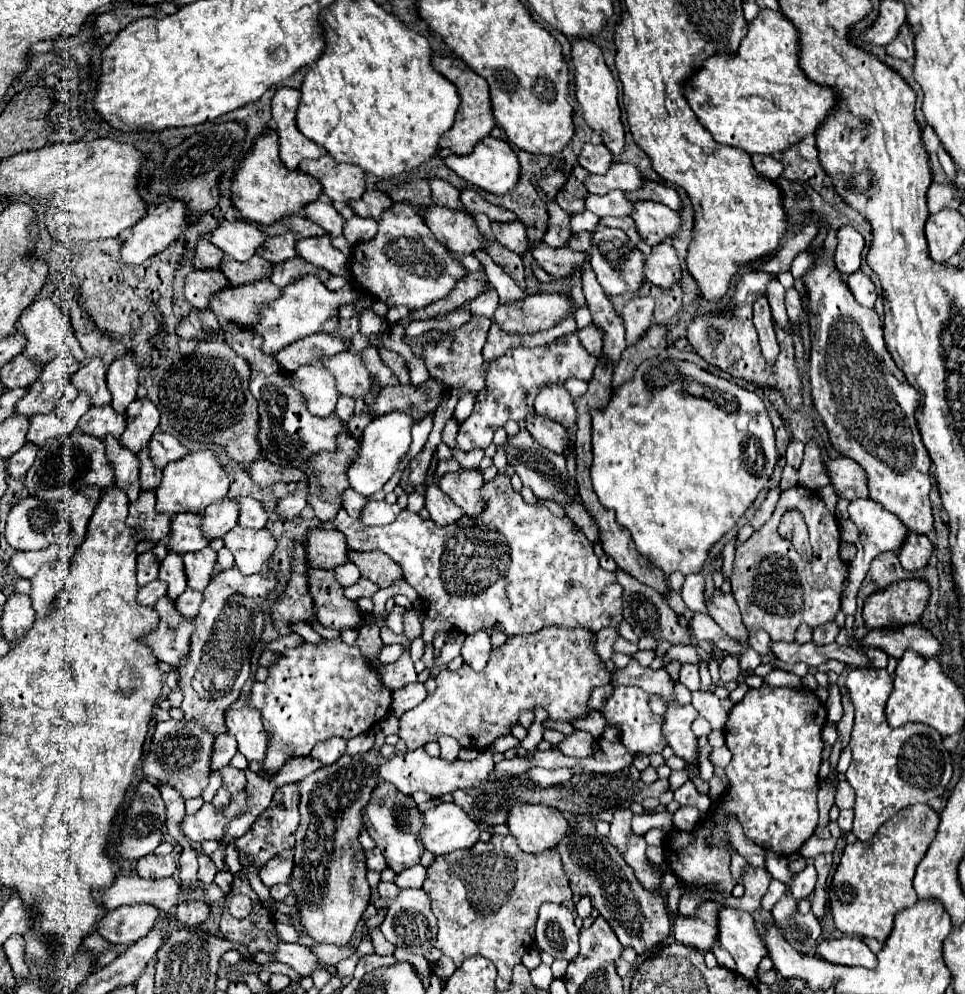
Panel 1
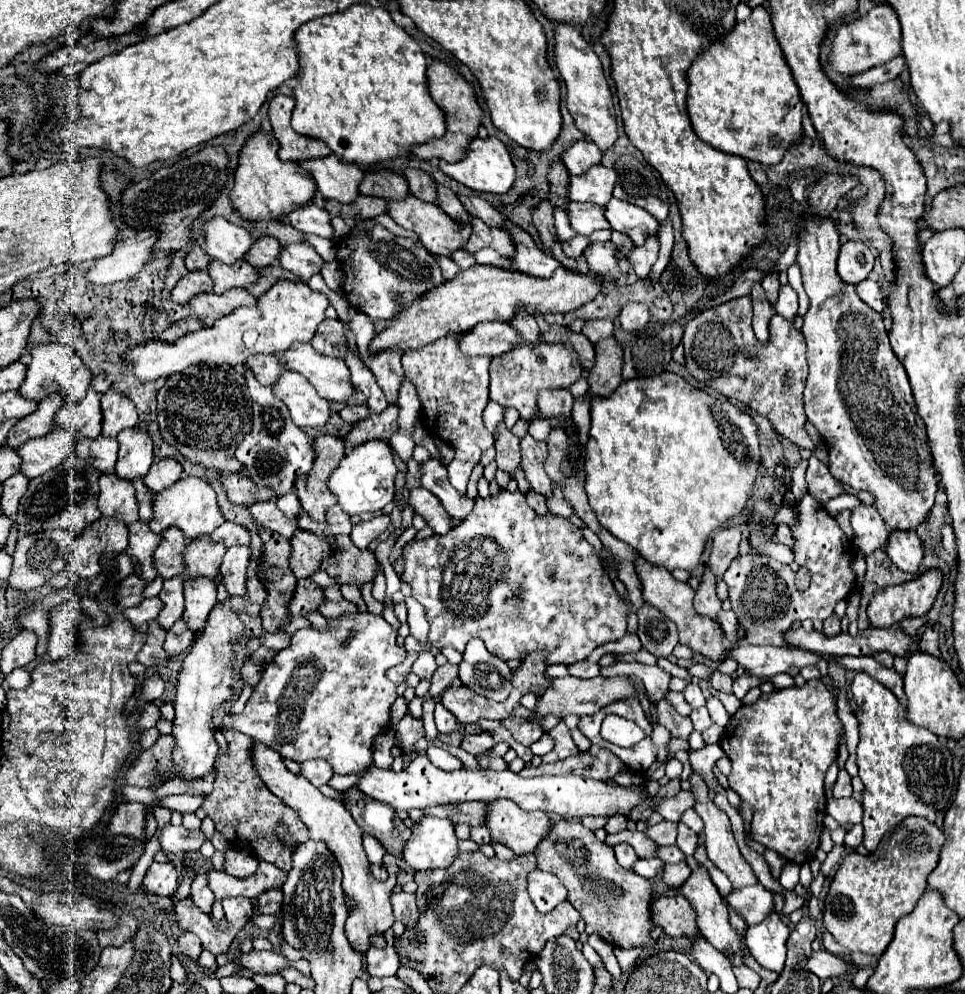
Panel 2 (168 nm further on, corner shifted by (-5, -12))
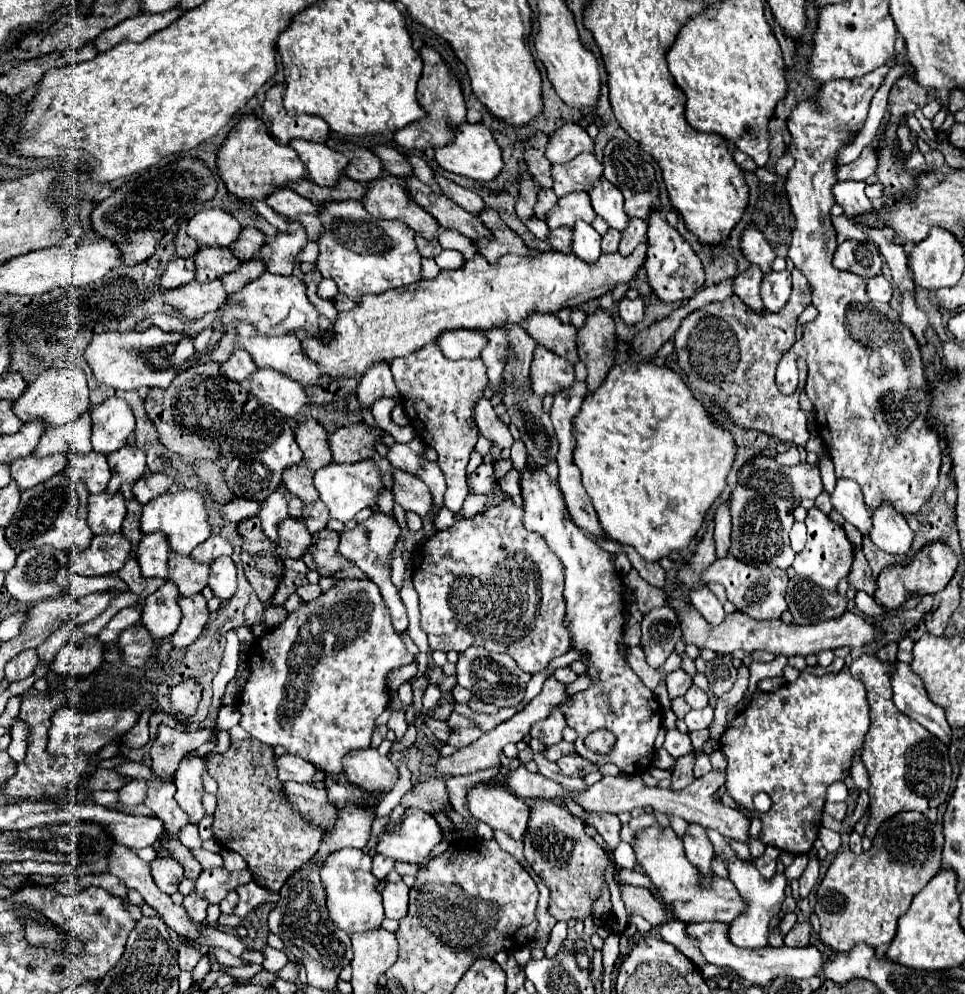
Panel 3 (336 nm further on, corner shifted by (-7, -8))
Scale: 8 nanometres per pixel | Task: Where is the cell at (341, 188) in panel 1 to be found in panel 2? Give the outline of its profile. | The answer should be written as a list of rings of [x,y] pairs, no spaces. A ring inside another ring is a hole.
[[[336,154],[302,160],[298,164],[312,176],[324,198],[350,204],[358,196],[358,182],[362,182],[364,172],[356,164],[344,164]]]

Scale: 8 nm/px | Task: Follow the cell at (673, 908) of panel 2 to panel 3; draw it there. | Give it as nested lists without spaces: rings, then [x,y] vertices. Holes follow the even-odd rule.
[[[622,884],[620,892],[622,892],[622,900],[628,914],[640,914],[652,926],[660,926],[666,922],[668,906],[664,906],[664,902],[660,902],[660,898],[654,896],[648,888]]]

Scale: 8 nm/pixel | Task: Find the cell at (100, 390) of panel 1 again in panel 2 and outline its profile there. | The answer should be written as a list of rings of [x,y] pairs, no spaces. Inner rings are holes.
[[[88,388],[86,398],[78,406],[60,408],[60,412],[54,416],[54,426],[74,430],[78,438],[98,438],[100,422],[102,422],[102,410],[98,402],[100,402],[100,394]]]

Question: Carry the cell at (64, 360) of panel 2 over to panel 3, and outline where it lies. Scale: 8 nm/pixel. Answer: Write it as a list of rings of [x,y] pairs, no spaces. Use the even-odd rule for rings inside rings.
[[[46,368],[42,370],[24,390],[24,394],[14,402],[14,414],[22,422],[32,422],[36,418],[42,418],[50,426],[60,426],[74,422],[80,418],[90,406],[88,400],[88,386],[86,386],[86,374],[82,368]]]

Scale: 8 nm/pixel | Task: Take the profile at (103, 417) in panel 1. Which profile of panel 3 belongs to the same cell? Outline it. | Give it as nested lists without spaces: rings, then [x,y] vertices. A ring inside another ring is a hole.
[[[92,450],[82,456],[78,456],[78,454],[68,456],[66,476],[72,482],[84,482],[88,486],[90,494],[98,494],[98,492],[106,490],[106,486],[112,478],[112,472],[108,466],[108,458],[104,458],[104,454],[96,454]]]

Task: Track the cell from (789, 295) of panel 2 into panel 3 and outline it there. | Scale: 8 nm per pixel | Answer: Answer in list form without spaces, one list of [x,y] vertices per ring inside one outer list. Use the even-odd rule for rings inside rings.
[[[772,272],[762,280],[762,300],[766,310],[776,312],[780,310],[792,294],[792,278],[790,272]]]

